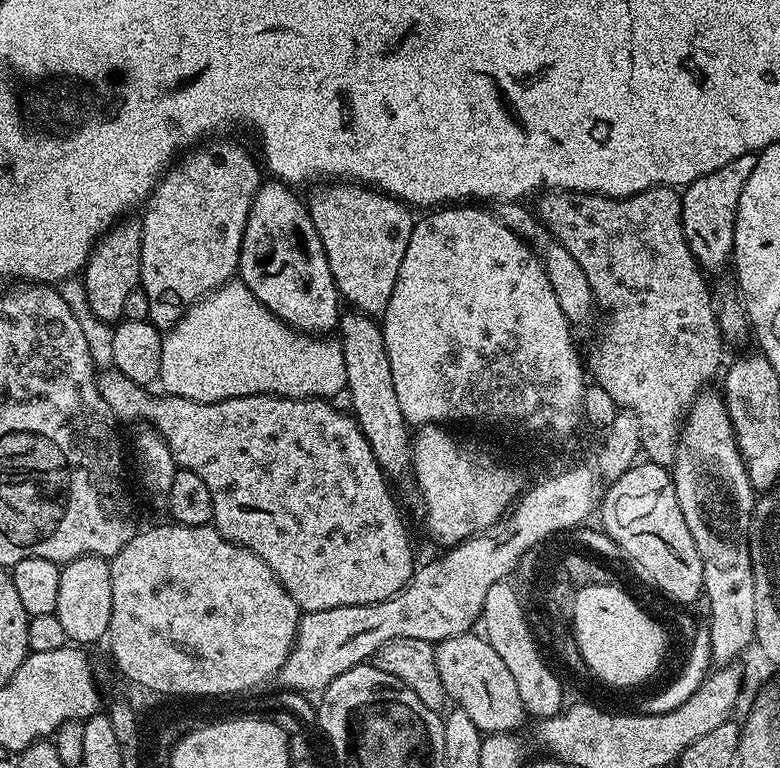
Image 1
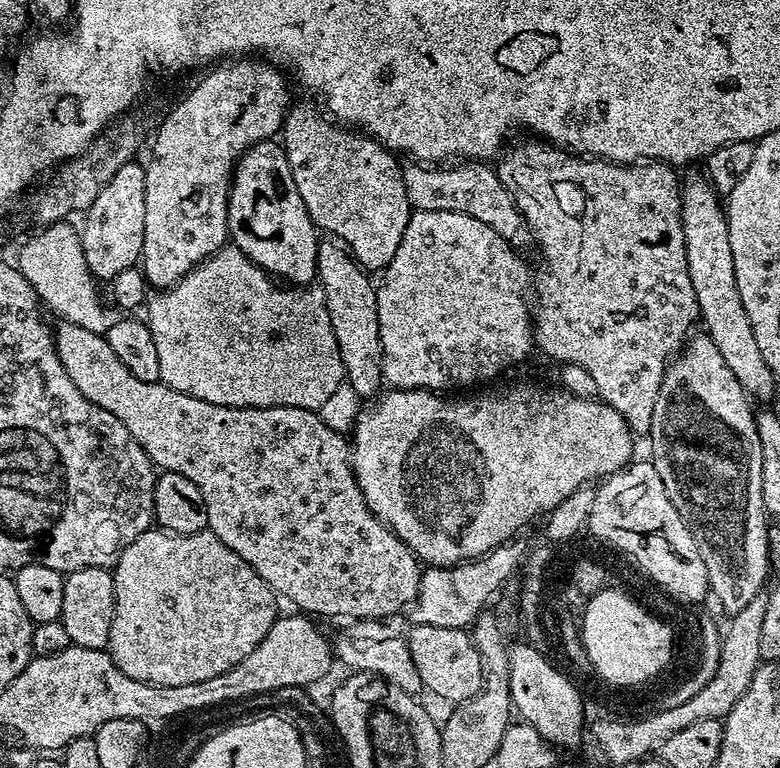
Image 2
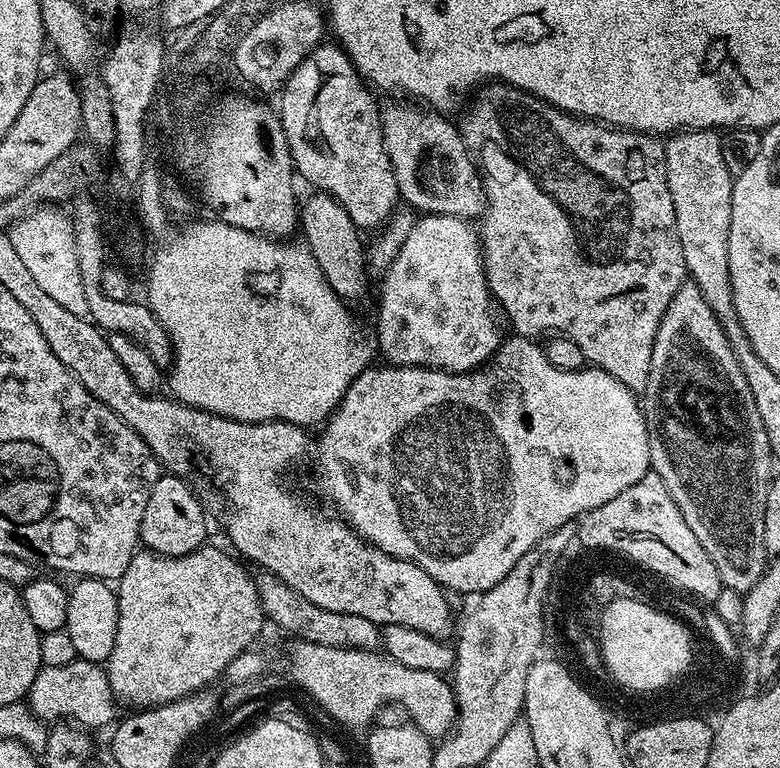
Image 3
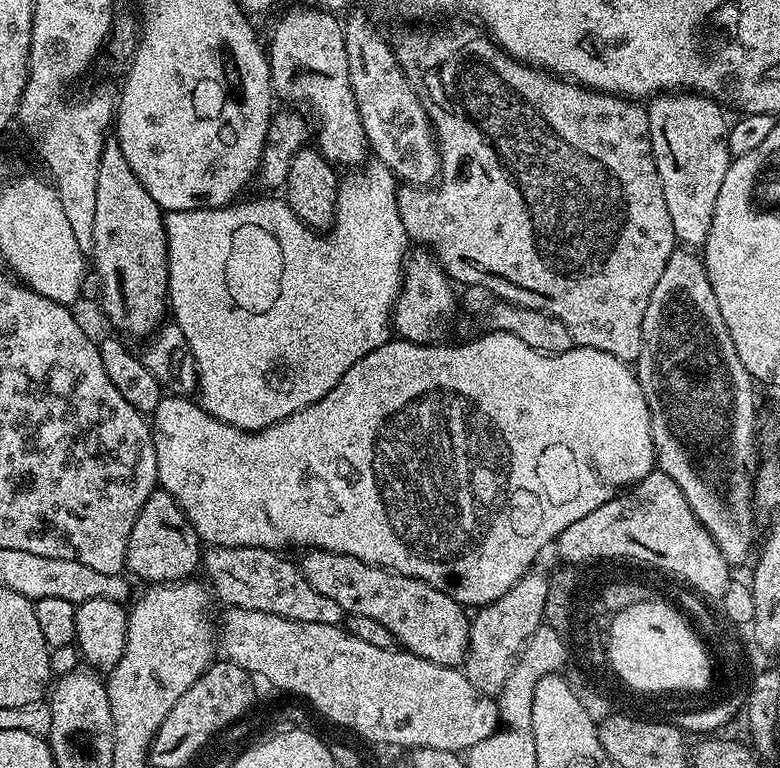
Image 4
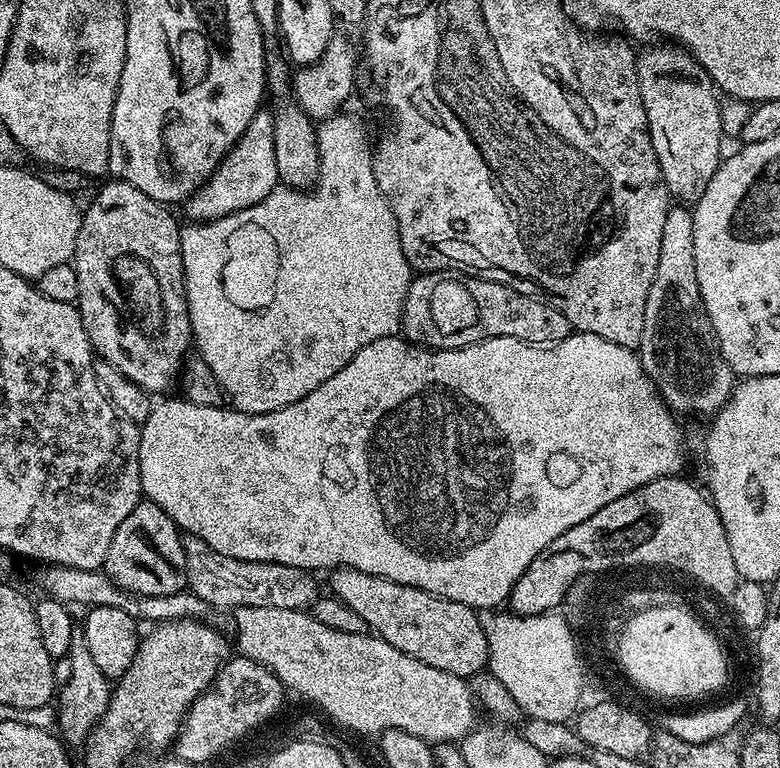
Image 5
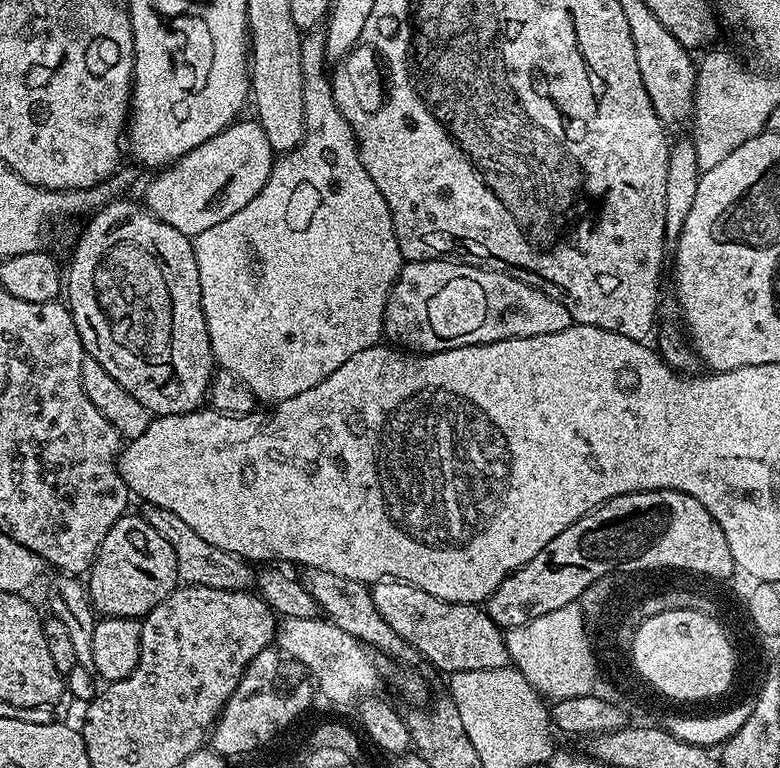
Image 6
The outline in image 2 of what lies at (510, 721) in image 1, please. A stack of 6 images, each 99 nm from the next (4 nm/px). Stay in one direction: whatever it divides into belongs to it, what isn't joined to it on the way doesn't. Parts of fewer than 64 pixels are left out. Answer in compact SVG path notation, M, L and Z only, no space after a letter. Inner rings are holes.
M412 624L409 629L406 639L410 646L410 658L414 658L414 666L418 666L418 676L422 678L429 693L432 691L440 700L456 700L455 702L472 700L479 694L484 687L484 659L478 654L475 642L465 629L425 624Z

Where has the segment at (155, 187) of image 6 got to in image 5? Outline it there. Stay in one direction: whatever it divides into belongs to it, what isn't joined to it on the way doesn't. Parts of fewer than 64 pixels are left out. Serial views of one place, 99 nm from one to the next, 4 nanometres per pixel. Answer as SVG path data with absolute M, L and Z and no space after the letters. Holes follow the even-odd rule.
M253 111L250 122L244 125L242 138L238 138L235 146L221 156L220 163L213 167L212 177L183 201L182 208L188 211L189 221L217 220L238 210L246 210L262 202L262 198L280 184L274 159L274 115L271 111L264 111Z

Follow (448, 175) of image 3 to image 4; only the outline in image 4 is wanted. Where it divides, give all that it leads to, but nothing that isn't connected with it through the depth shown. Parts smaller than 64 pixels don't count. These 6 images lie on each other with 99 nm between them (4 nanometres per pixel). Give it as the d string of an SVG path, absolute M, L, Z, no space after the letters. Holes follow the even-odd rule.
M351 12L342 20L346 62L350 66L350 86L354 90L371 155L376 155L373 157L385 164L397 181L408 186L431 185L440 175L440 150L436 147L436 133L428 120L424 103L400 69L393 45L388 45L376 33L366 13Z

